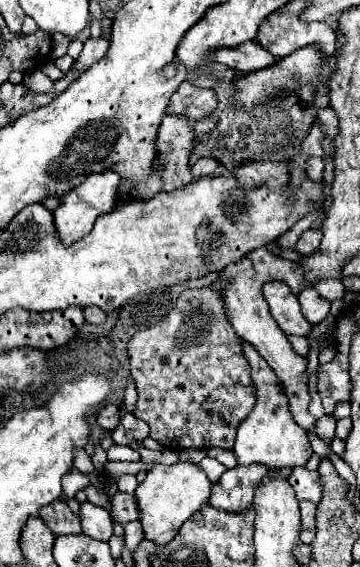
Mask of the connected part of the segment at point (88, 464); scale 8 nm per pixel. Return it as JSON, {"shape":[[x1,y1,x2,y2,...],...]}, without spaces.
{"shape":[[83,449,75,451,73,464,79,471,82,468,85,468,85,470,83,471,83,473,85,474,91,472,90,470,88,470,88,468,93,468,92,470,95,469,91,457,87,453,85,453,85,450]]}

